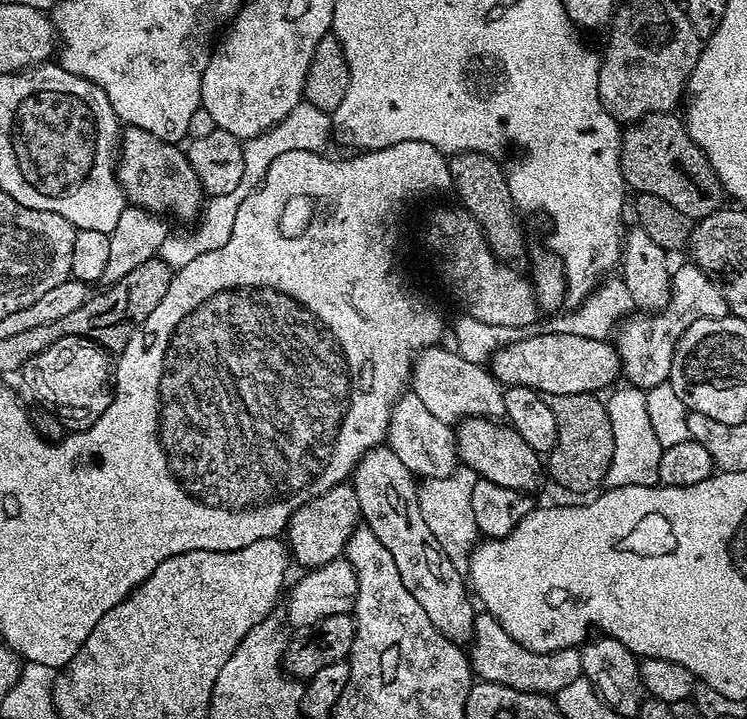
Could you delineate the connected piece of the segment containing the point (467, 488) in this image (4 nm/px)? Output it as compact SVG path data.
M453 474L442 478L424 478L419 481L416 497L422 522L430 526L430 534L439 551L458 571L467 573L470 568L470 553L474 547L474 521L472 518L473 477L468 474Z

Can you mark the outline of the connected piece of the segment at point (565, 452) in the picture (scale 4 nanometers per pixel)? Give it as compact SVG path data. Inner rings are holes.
M583 392L574 395L552 395L545 397L553 413L557 435L554 446L546 456L546 472L562 488L574 494L597 491L607 479L608 468L613 456L613 434L609 424L607 405L595 393Z

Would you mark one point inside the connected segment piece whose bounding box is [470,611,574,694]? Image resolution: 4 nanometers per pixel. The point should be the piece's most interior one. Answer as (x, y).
(495, 658)

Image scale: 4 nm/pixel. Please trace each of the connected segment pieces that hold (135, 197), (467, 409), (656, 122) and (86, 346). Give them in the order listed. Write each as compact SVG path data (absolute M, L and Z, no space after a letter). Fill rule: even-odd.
M140 132L138 138L140 157L128 156L124 160L122 187L127 199L135 207L147 208L149 212L173 212L180 220L195 221L201 215L206 193L198 182L198 174L194 174L194 166L190 166L187 151L183 147L167 144L149 132Z
M451 347L421 348L410 373L410 390L422 398L426 410L442 423L452 426L466 416L500 418L504 416L504 388L485 367L468 362Z
M655 112L632 122L623 129L620 138L620 173L633 193L654 194L674 206L689 221L701 220L721 207L722 189L704 157L704 152L688 137L679 115Z
M84 336L59 338L49 349L42 350L37 356L31 357L22 369L22 377L32 387L32 392L44 404L49 404L56 411L60 420L69 424L69 429L83 430L99 420L112 401L113 389L110 387L109 353L99 347L93 340Z

